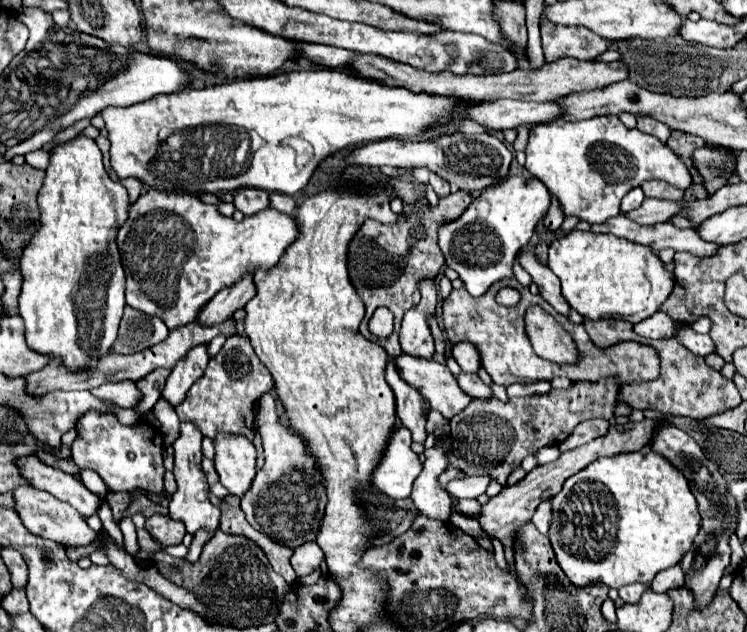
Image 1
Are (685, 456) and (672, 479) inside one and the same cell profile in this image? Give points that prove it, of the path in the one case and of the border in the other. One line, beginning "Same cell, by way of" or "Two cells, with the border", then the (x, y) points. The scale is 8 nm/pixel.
Two cells, with the border (648, 449), (663, 455), (688, 478), (691, 492), (697, 499), (701, 519), (700, 527)

